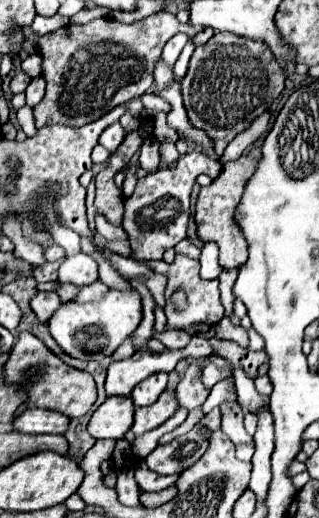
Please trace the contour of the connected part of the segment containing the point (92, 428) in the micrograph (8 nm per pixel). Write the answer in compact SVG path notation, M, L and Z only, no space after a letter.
M110 396L106 398L104 404L92 414L88 422L88 432L94 438L110 438L110 440L120 440L132 426L132 416L134 416L134 404L132 398L120 398L120 396Z

